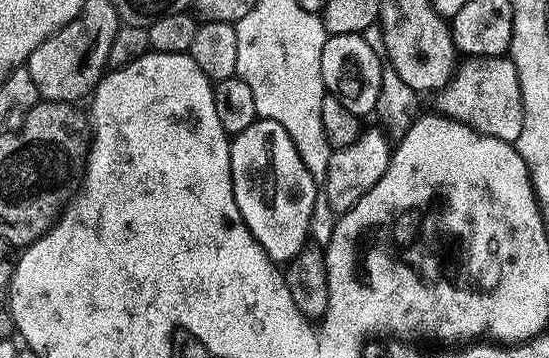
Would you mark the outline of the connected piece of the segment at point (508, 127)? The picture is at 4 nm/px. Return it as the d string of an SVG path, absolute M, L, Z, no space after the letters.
M505 55L469 57L453 73L453 80L436 96L436 110L442 115L466 123L481 135L516 144L523 130L523 97L515 65Z

